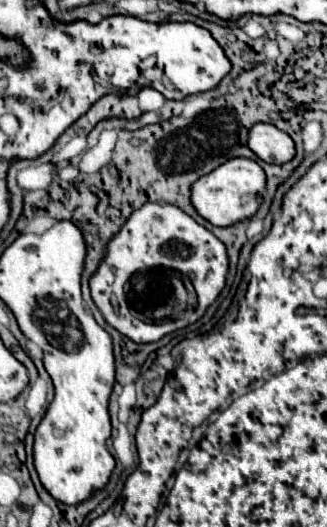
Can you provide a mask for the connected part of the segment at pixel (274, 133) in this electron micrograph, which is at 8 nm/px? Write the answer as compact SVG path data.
M255 124L249 130L249 148L269 164L283 164L295 156L293 140L273 124Z

